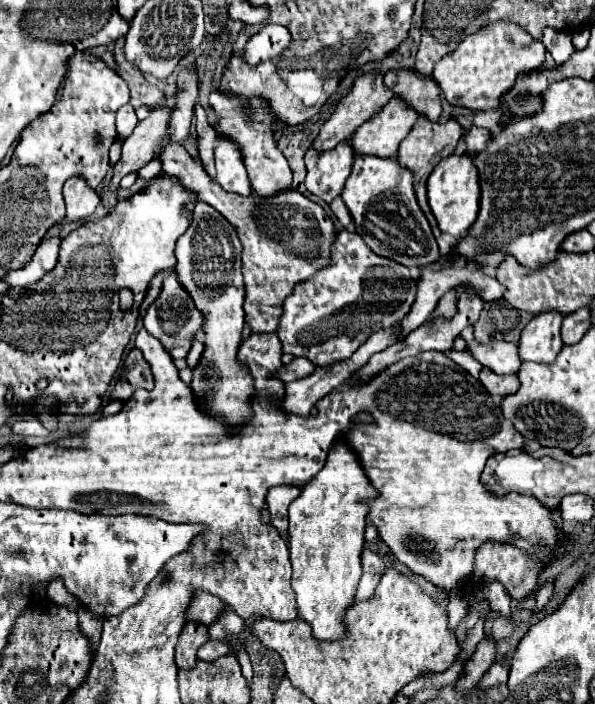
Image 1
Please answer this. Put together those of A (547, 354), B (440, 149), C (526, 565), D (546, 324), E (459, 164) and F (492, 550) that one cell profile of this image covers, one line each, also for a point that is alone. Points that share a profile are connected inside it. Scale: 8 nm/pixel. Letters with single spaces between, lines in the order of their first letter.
A D
B
C F
E

